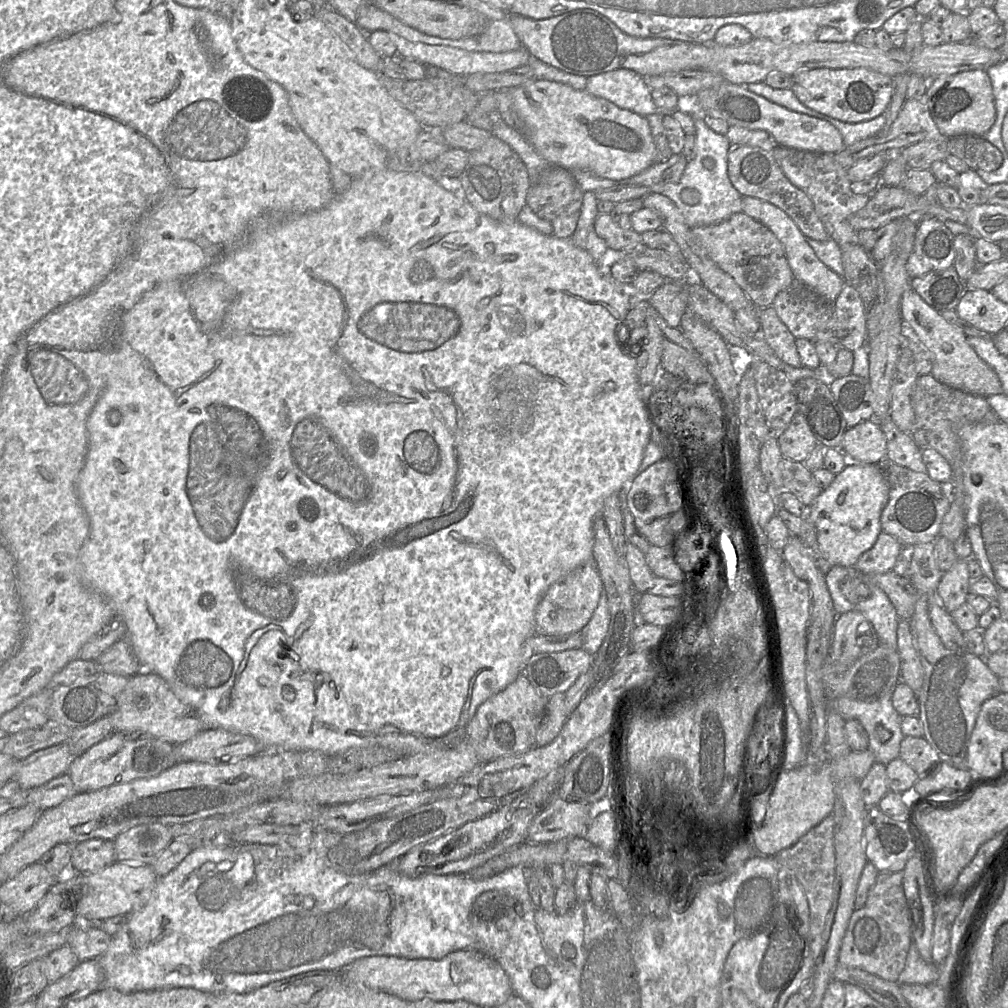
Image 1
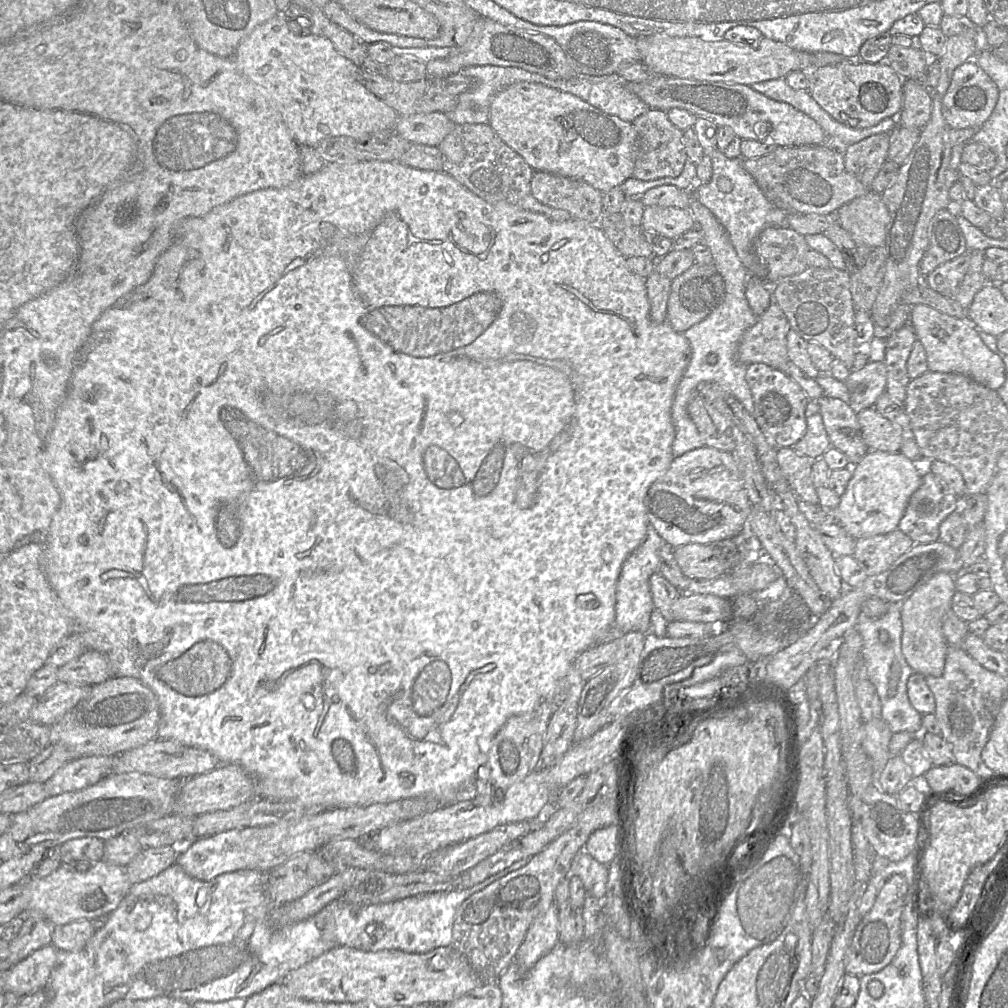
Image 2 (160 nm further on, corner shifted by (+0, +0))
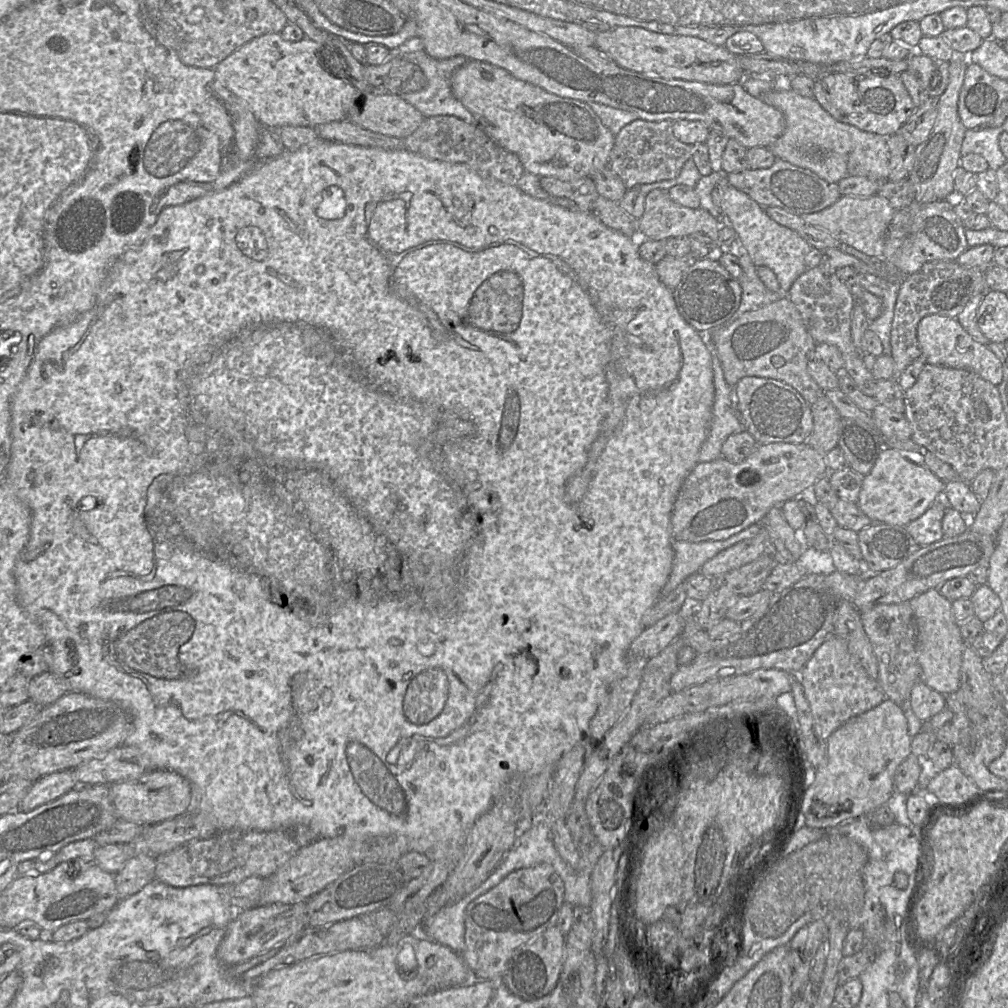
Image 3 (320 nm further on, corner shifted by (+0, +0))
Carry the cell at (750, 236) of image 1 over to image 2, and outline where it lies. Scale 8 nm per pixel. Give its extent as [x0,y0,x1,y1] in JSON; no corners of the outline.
[753,225,810,285]

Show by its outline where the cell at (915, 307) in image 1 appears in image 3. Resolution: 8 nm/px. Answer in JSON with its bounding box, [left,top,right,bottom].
[917,314,1003,386]

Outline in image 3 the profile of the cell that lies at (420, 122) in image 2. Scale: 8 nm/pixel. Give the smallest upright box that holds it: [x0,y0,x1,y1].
[347,92,425,138]

